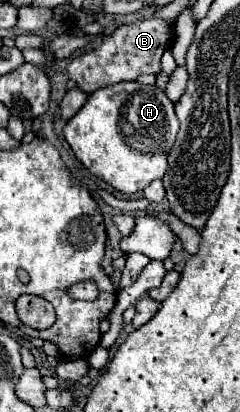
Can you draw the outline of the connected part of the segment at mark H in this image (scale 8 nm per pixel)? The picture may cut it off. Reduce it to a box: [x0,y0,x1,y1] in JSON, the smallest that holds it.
[64,82,178,194]

